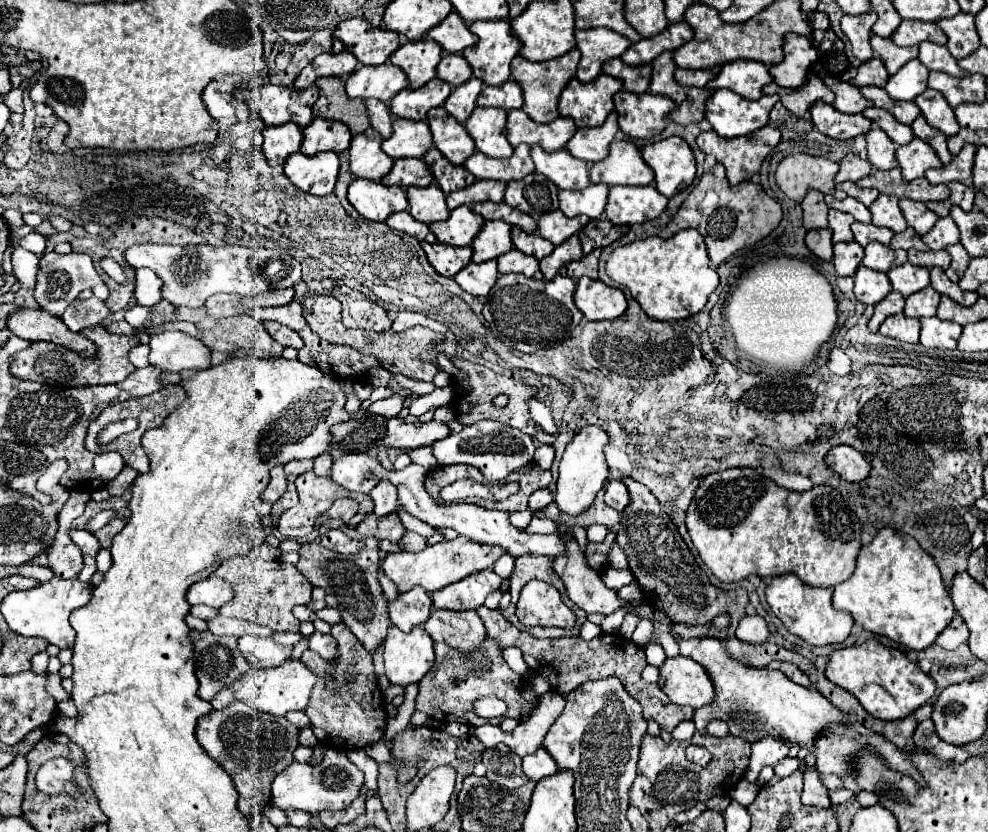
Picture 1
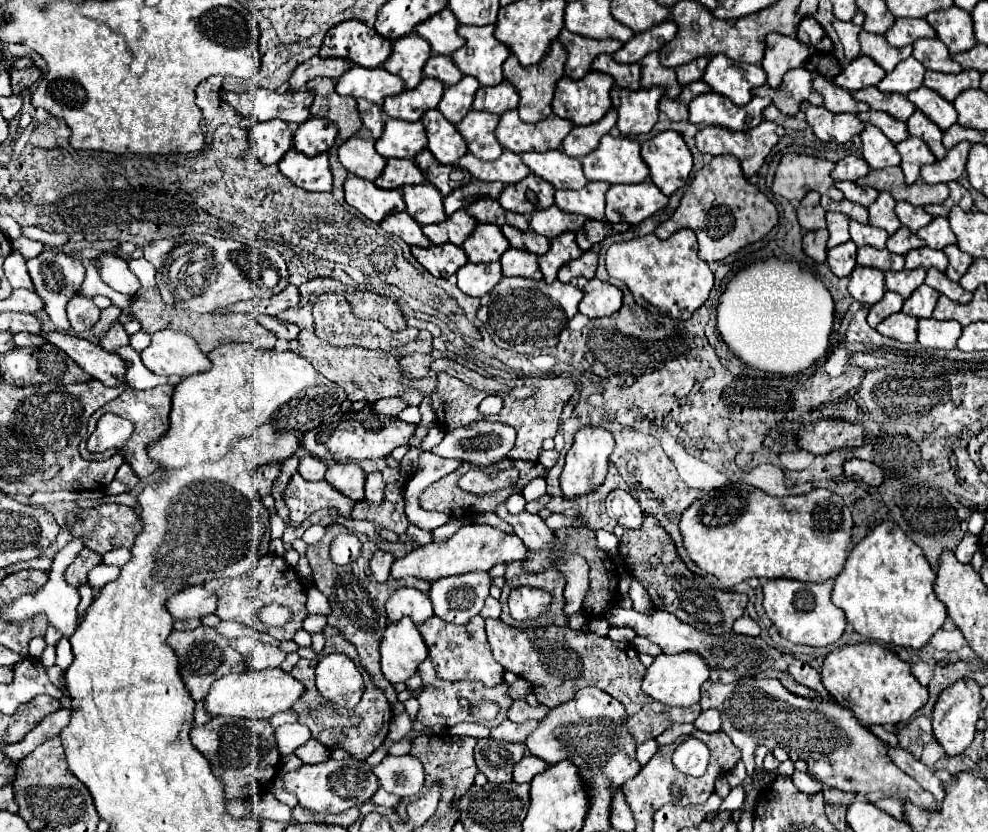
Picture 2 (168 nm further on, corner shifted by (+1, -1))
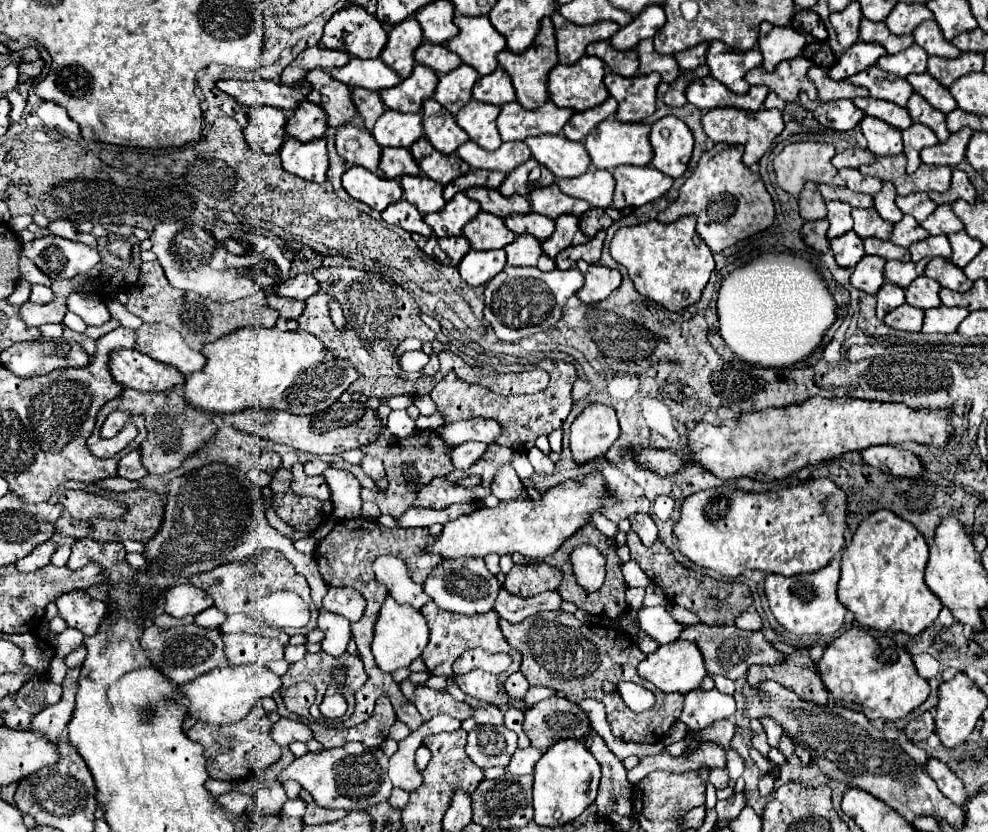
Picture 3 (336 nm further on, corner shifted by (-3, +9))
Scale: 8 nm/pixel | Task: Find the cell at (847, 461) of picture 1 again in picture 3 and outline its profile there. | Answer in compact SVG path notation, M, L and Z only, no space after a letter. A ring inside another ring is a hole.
M871 446L859 452L859 456L867 466L879 468L893 476L915 478L915 476L921 476L923 472L923 466L913 452L901 450L895 446Z

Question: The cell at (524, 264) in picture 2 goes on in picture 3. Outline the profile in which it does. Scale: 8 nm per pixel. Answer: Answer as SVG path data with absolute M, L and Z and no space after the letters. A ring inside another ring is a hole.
M531 234L517 236L505 246L509 266L535 266L539 270L553 270L555 262L541 250L541 242Z

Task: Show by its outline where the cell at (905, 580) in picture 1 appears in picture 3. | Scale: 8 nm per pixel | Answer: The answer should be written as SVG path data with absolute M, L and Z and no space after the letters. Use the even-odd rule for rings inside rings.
M877 510L863 520L853 534L851 546L843 550L841 580L837 596L855 614L855 620L875 630L899 630L911 636L933 624L943 608L925 584L929 546L923 534L891 510Z

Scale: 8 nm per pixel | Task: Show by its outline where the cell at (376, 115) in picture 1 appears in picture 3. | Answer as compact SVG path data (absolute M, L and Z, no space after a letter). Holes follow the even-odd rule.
M353 88L353 102L355 102L359 114L363 116L365 126L369 128L369 132L373 132L377 118L385 112L385 106L383 106L379 92L365 90L365 88Z

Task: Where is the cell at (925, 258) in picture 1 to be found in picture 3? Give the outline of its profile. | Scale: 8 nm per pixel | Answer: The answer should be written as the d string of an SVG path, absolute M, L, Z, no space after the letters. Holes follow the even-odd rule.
M943 234L941 236L929 236L929 238L921 240L921 242L915 242L909 248L909 252L911 252L913 262L917 262L917 260L921 260L925 256L929 256L929 258L935 258L935 256L951 258L951 244L949 244L947 236L943 236Z

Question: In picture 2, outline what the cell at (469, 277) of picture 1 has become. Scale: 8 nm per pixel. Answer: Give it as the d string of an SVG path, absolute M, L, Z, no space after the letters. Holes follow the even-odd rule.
M467 262L457 272L457 286L467 296L483 296L493 290L493 286L503 278L501 264L471 264Z

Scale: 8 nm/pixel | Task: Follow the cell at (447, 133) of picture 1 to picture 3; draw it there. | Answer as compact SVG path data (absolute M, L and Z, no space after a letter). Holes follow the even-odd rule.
M433 98L423 102L423 130L427 140L443 154L453 154L469 140L467 132L459 128L455 118Z

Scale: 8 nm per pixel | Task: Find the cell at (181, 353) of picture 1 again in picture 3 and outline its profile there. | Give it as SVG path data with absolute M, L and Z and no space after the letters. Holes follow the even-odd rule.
M143 324L137 330L135 350L147 354L149 358L175 366L179 372L189 376L205 366L201 352L187 346L183 336L167 324Z

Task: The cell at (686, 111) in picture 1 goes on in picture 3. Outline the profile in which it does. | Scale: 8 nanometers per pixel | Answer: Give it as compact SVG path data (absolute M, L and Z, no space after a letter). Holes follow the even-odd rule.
M699 66L691 72L683 72L673 84L667 84L667 82L661 82L657 86L657 98L661 96L661 100L667 104L667 106L685 106L687 104L687 98L685 98L685 90L687 86L697 80L697 78L703 78L709 74L709 68L707 66Z

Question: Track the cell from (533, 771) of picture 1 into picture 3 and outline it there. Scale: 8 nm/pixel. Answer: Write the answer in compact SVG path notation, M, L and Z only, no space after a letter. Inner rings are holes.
M519 748L513 756L511 756L511 762L507 766L507 770L511 774L517 774L517 776L523 776L523 774L533 774L533 766L535 762L541 758L541 750L539 748Z

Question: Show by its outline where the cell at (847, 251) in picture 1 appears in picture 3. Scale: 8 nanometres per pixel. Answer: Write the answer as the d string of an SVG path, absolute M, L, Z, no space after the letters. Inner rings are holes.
M847 232L843 236L837 236L829 244L831 244L831 252L833 252L837 264L843 266L843 268L855 266L865 254L863 252L863 242L855 232Z

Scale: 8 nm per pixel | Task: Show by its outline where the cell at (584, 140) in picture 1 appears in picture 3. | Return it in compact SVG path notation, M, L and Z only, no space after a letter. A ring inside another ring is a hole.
M609 96L603 104L585 110L585 112L575 112L573 118L563 126L563 136L573 140L573 142L581 142L585 140L585 136L603 120L607 120L611 114L617 112L617 102Z

